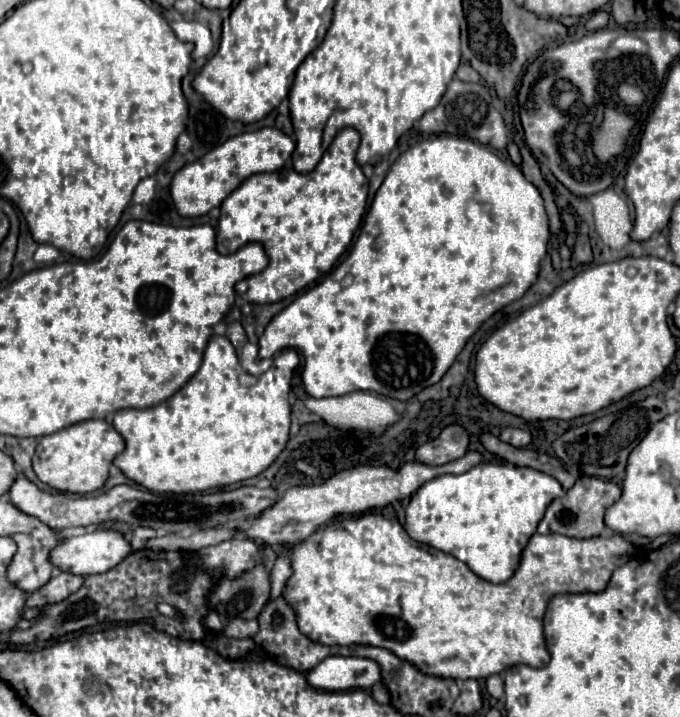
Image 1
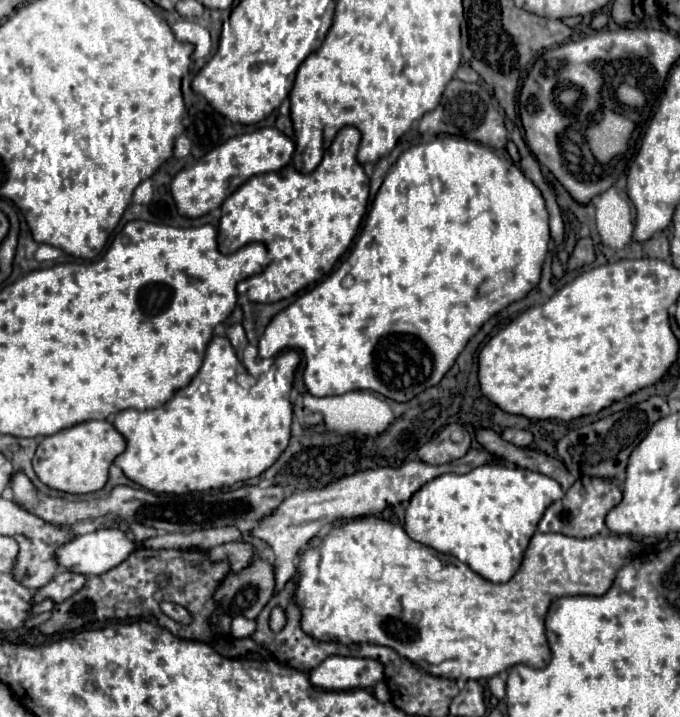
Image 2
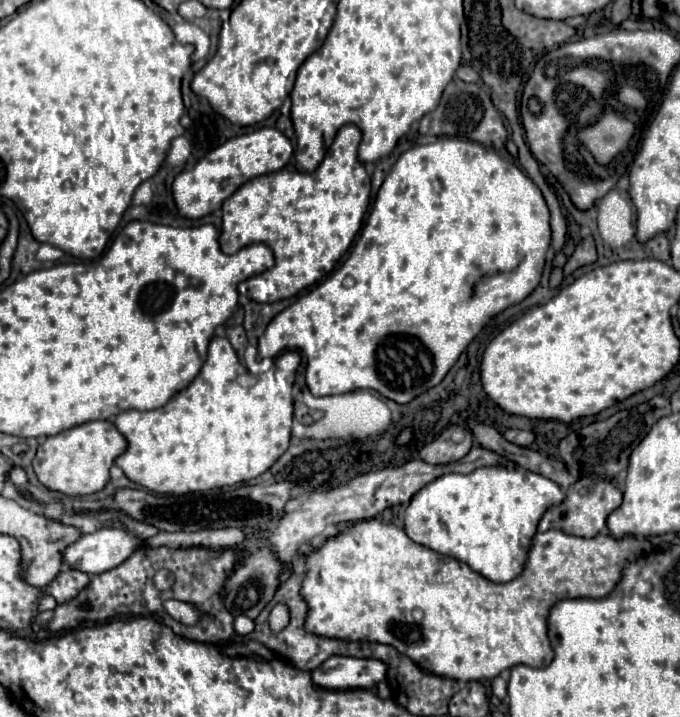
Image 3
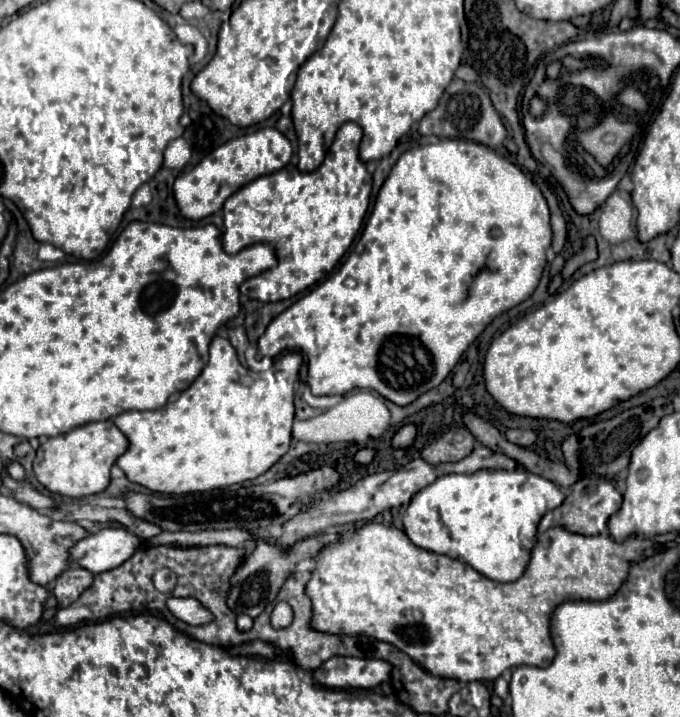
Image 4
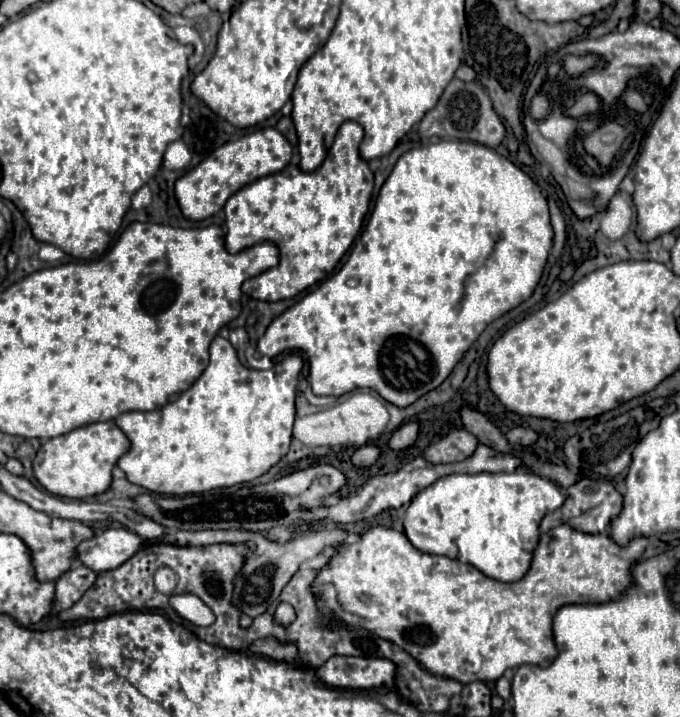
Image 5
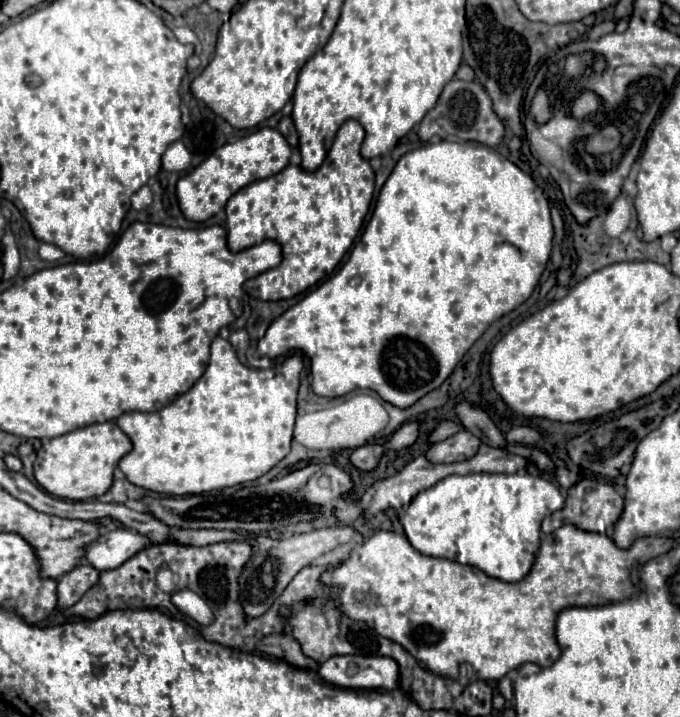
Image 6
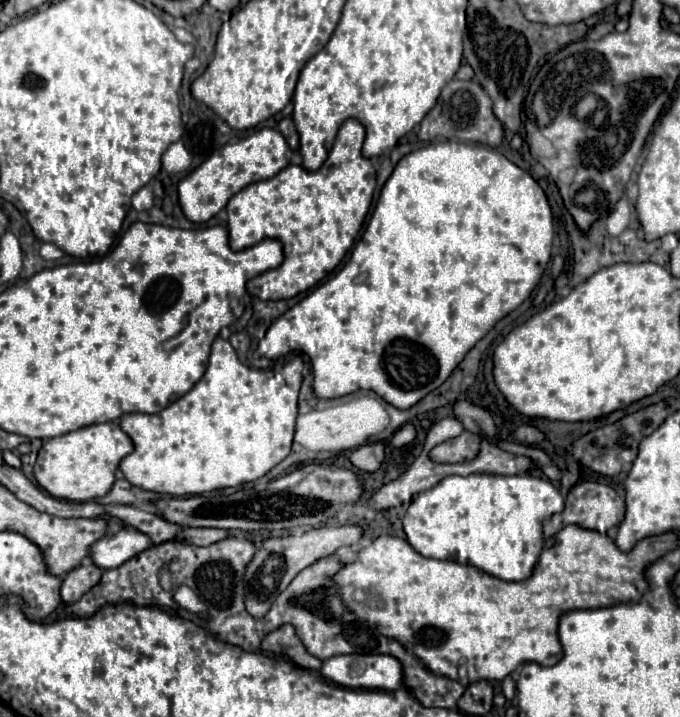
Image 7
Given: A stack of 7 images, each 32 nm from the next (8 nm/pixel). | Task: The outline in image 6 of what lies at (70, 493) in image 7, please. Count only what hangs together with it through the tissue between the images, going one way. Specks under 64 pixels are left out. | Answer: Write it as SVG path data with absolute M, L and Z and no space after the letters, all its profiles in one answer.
M114 420L90 424L44 442L34 462L34 478L46 492L58 498L68 500L96 498L102 496L112 486L114 480L112 472L118 466L120 456L128 454L130 450L132 442L128 440L128 436L124 436L124 432L118 428Z

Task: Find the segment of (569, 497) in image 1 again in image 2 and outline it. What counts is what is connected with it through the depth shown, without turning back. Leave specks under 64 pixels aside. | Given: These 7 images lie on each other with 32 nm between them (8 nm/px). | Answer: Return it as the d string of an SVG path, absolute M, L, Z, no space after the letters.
M582 476L574 482L574 486L564 494L564 498L556 500L544 514L544 520L548 524L550 532L560 532L566 536L574 538L590 538L600 532L604 532L604 516L608 508L616 506L622 500L622 492L616 484L610 480L600 480L600 478L590 478Z

